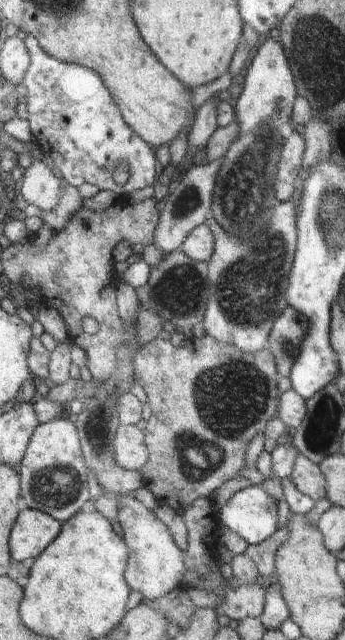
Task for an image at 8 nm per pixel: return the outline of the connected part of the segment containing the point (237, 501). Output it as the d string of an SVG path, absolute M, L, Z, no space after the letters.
M261 487L237 491L220 509L222 522L249 545L270 538L278 528L278 503Z

